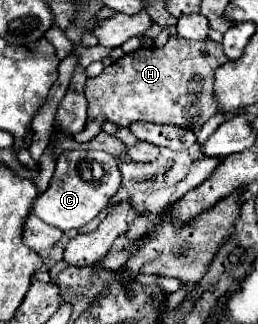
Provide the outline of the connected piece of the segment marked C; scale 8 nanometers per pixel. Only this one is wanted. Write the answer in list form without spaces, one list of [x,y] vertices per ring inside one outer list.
[[[96,150],[64,152],[56,160],[56,170],[48,190],[36,198],[32,212],[46,224],[56,226],[60,230],[70,230],[70,228],[78,230],[108,206],[110,198],[120,190],[120,180],[122,174],[112,154],[96,152]]]

